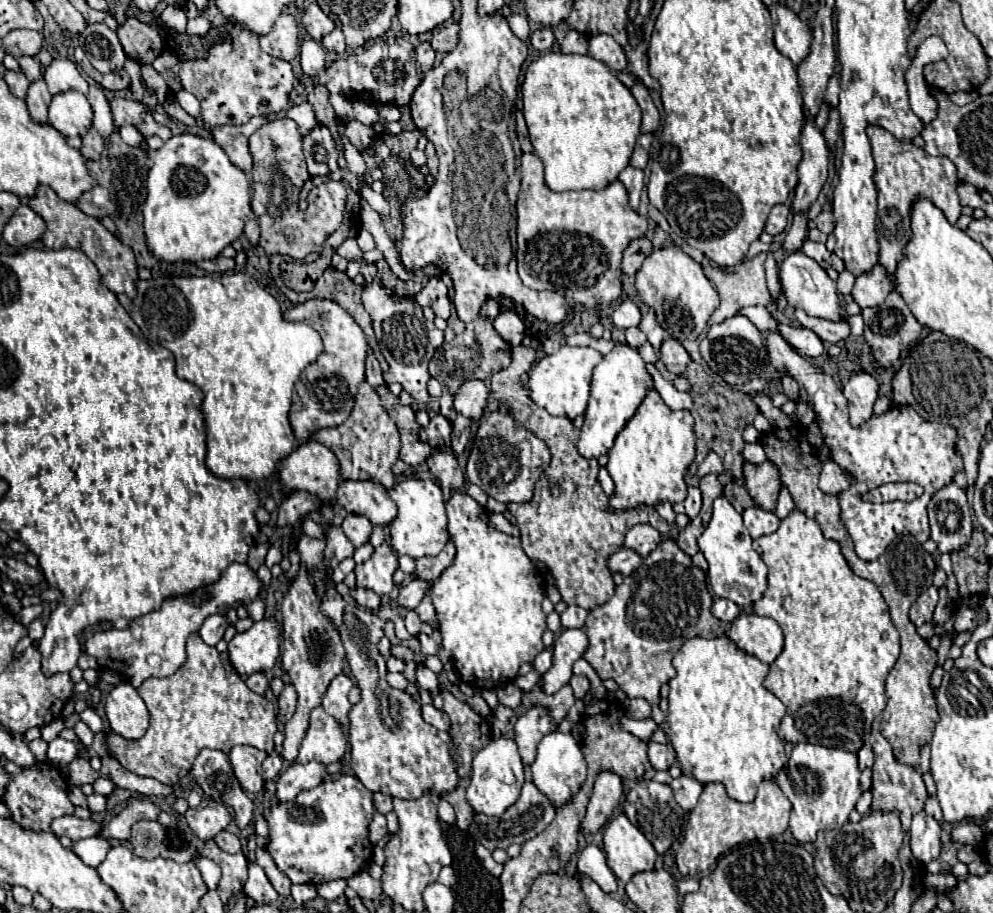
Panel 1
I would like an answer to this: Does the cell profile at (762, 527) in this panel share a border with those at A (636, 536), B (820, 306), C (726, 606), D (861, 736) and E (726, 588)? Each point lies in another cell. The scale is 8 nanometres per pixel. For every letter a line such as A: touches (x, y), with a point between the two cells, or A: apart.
A: apart
B: apart
C: apart
D: touches (769, 532)
E: touches (746, 527)

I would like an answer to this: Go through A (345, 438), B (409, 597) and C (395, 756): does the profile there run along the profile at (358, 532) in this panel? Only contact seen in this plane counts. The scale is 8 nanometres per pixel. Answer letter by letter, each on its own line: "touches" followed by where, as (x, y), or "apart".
A: apart
B: apart
C: touches (347, 537)

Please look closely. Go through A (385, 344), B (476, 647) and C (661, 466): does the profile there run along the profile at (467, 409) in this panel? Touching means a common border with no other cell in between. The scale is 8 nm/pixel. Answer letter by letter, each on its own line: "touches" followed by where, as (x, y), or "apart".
A: apart
B: apart
C: apart

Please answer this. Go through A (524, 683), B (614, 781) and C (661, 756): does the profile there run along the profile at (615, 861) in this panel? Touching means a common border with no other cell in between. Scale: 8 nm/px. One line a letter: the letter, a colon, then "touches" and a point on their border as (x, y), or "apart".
A: apart
B: touches (607, 821)
C: apart

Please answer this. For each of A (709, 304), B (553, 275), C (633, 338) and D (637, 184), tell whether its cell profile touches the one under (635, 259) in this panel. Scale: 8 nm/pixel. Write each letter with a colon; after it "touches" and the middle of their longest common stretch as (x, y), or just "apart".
A: touches (642, 263)
B: touches (632, 240)
C: apart
D: apart

